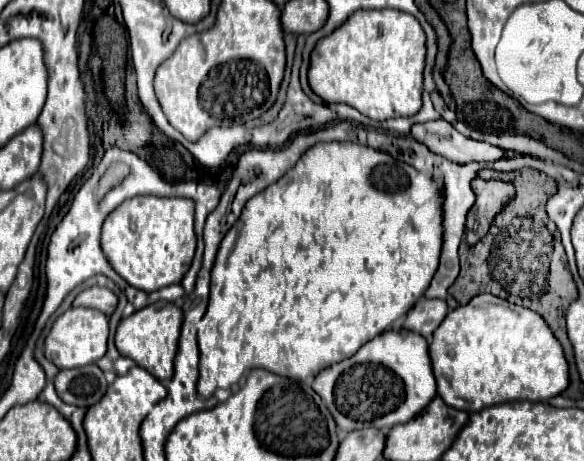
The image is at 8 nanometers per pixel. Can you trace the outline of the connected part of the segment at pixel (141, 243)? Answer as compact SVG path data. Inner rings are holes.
M142 195L124 201L104 221L102 249L112 267L136 289L158 291L180 283L190 269L196 251L192 199Z

